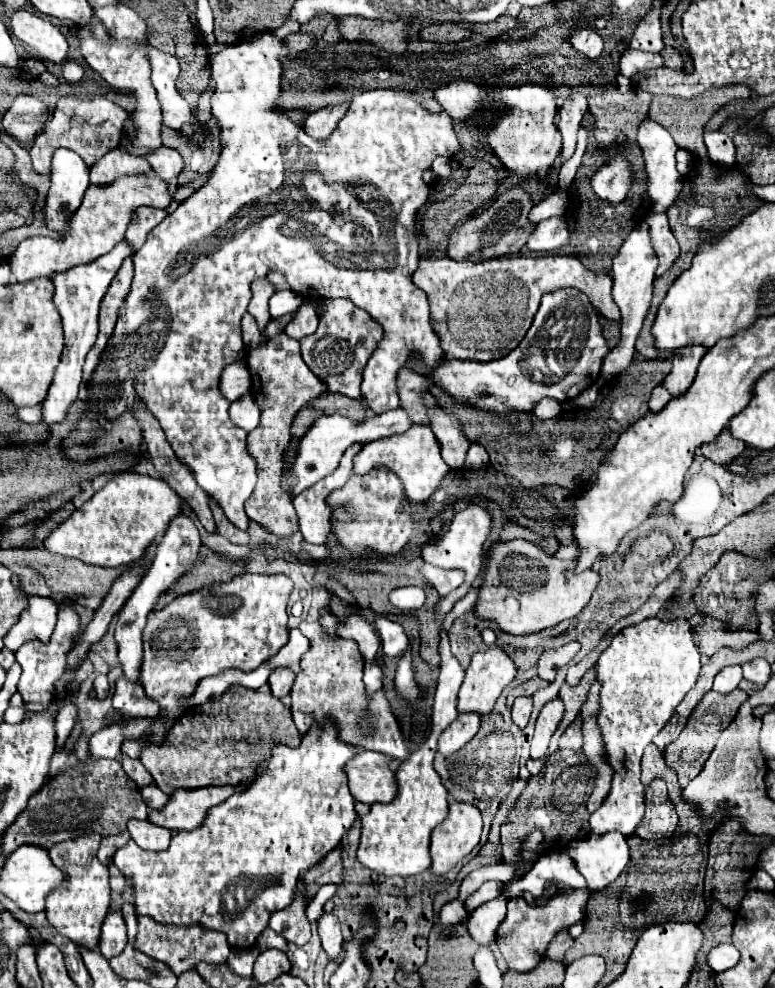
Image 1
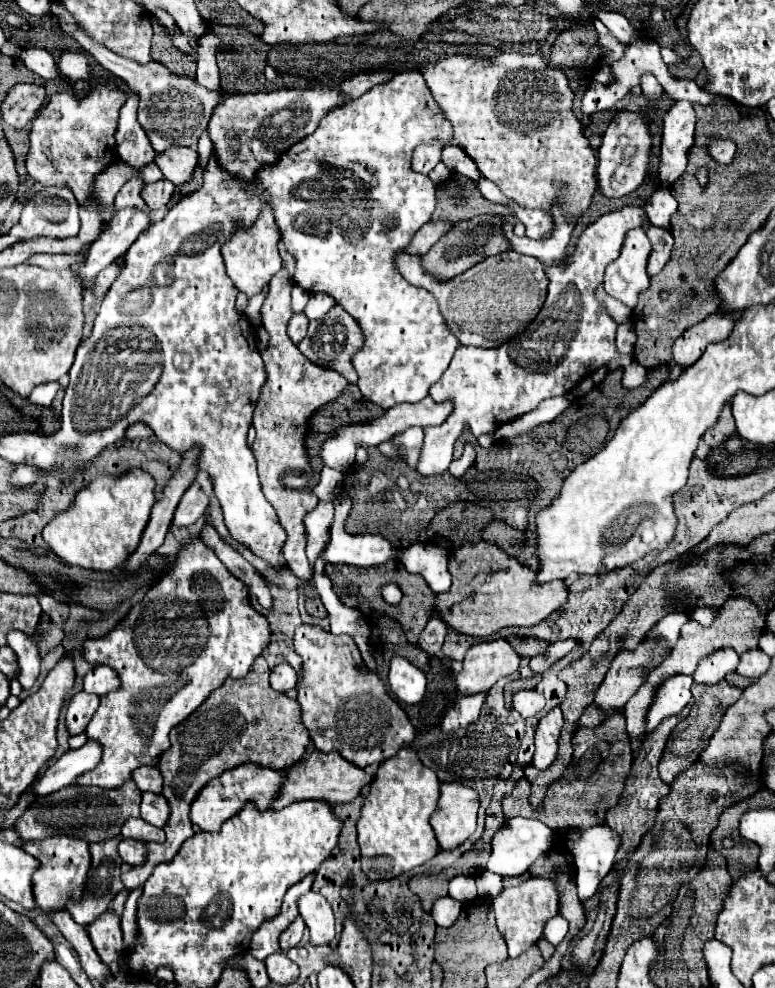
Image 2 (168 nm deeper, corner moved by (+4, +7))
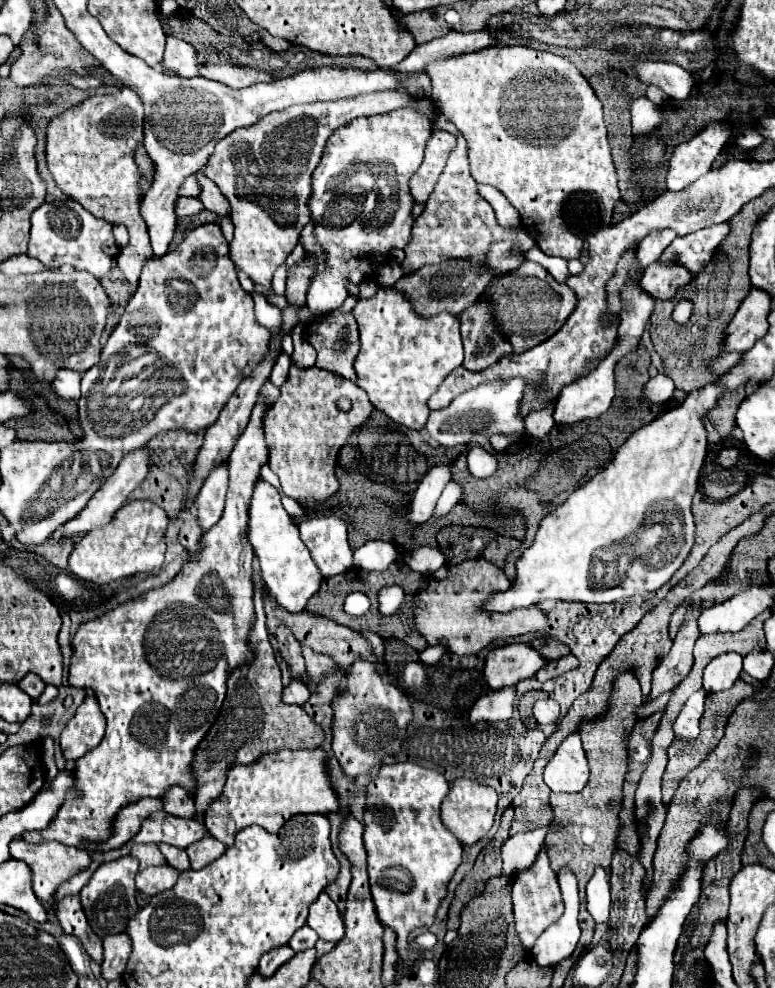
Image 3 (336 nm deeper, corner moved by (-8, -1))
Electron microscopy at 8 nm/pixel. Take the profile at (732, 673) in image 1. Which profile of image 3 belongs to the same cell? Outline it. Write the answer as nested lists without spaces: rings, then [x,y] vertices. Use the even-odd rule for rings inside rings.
[[[736,652],[720,654],[704,670],[704,690],[706,692],[728,690],[740,678],[740,672],[742,672],[742,656],[738,656]]]

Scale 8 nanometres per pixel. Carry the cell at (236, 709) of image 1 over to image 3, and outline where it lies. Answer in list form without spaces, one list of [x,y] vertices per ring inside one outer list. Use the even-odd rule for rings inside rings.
[[[260,576],[254,578],[254,612],[256,620],[250,632],[250,648],[254,648],[254,660],[238,666],[228,676],[228,694],[222,712],[194,756],[194,772],[198,778],[198,790],[194,794],[196,820],[202,824],[202,814],[208,804],[222,792],[226,782],[226,772],[234,764],[250,764],[258,756],[270,750],[300,750],[318,748],[324,740],[322,728],[304,712],[300,706],[288,706],[280,700],[282,696],[282,674],[274,658],[274,650],[266,632],[266,612],[264,612],[264,584]]]

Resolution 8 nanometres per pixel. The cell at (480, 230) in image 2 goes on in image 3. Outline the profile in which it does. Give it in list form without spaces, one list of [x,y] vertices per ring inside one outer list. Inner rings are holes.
[[[446,260],[436,266],[424,266],[410,276],[402,276],[394,284],[394,288],[410,296],[410,304],[414,304],[414,312],[418,312],[418,316],[434,316],[444,310],[450,312],[452,316],[458,316],[464,308],[468,308],[478,300],[478,296],[484,292],[490,280],[492,280],[490,272],[486,270],[474,272],[468,260]]]

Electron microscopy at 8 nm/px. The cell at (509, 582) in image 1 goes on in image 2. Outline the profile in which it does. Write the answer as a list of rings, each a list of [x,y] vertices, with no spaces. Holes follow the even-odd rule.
[[[486,540],[464,544],[450,556],[448,568],[452,586],[448,592],[436,596],[434,606],[452,630],[468,636],[490,636],[508,626],[536,626],[568,600],[568,586],[564,580],[538,584],[536,570],[522,566],[498,544]]]

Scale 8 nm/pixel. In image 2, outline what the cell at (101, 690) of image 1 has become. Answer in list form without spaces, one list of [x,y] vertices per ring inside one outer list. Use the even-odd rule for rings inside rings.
[[[78,692],[72,696],[68,712],[66,712],[66,726],[70,730],[70,734],[82,734],[92,718],[92,714],[96,712],[100,704],[100,696],[98,694],[88,694],[88,692]]]

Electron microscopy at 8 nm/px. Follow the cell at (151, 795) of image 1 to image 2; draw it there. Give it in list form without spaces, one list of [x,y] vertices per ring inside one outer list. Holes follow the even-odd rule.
[[[142,792],[140,812],[142,812],[140,816],[146,822],[150,822],[158,828],[162,828],[166,824],[168,816],[170,816],[170,808],[166,804],[166,798],[164,796],[154,796],[154,792]]]

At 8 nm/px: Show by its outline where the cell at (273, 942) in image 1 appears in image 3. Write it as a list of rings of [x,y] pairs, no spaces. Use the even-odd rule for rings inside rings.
[[[304,926],[304,928],[300,928],[300,930],[292,936],[292,940],[290,940],[290,948],[292,948],[294,952],[306,950],[306,948],[314,948],[316,940],[318,940],[318,934],[316,934],[310,926]]]

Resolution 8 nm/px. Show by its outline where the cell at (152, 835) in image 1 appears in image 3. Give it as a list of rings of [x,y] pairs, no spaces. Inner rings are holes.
[[[160,844],[160,852],[164,854],[166,858],[166,864],[180,870],[180,872],[186,872],[190,870],[190,862],[188,862],[188,854],[180,848],[174,848],[170,844]]]

